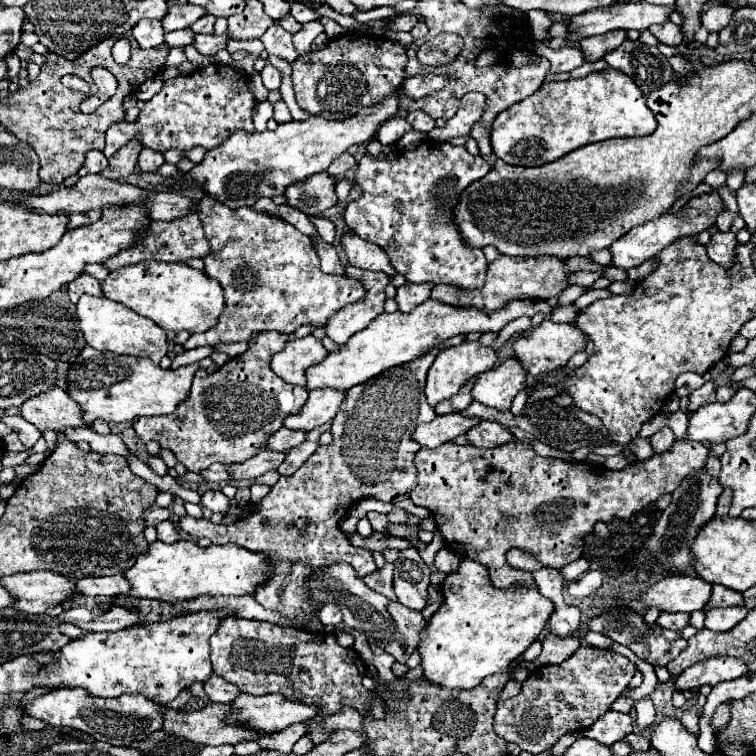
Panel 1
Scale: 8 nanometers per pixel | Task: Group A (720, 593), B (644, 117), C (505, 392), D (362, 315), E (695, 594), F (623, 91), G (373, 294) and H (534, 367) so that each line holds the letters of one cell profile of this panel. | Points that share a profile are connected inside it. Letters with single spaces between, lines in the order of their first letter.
A
B F
C
D G
E
H

